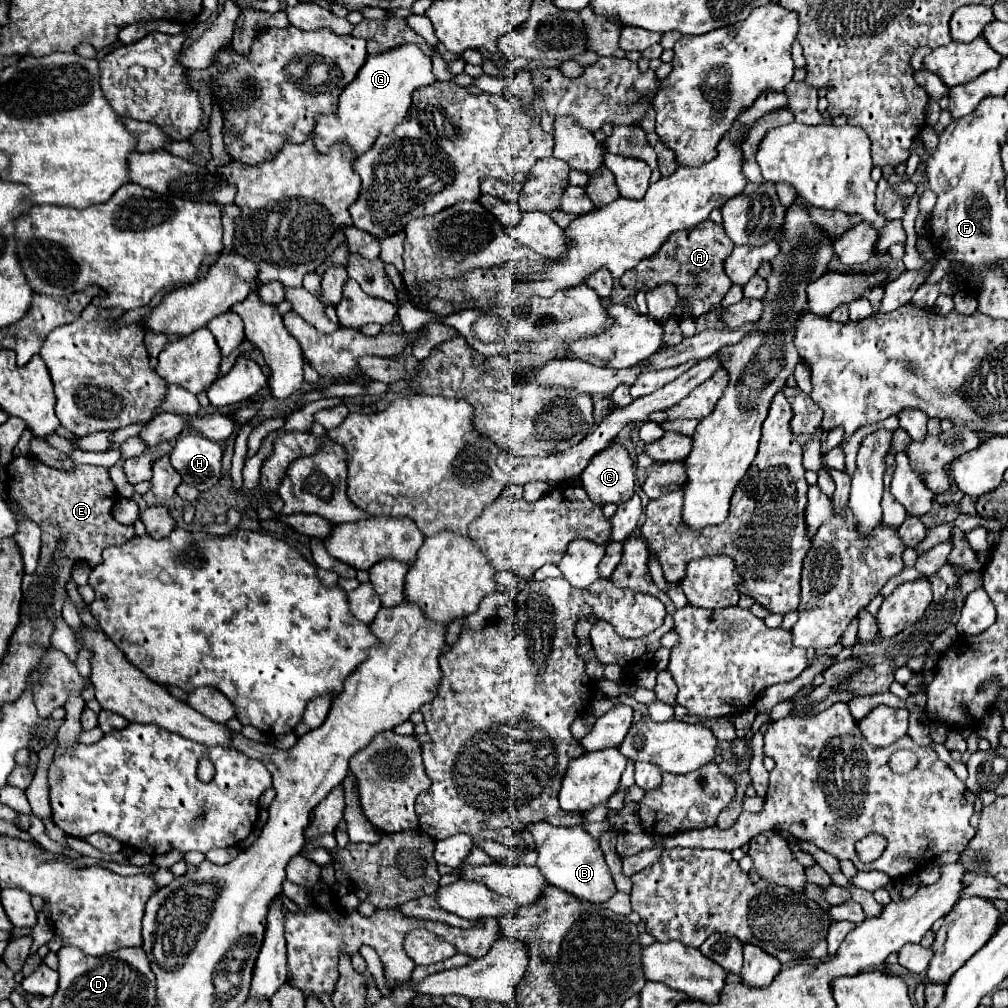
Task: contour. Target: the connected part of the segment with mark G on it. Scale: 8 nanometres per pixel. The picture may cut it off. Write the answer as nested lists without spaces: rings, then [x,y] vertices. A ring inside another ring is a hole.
[[[404,44],[400,48],[368,56],[358,76],[342,90],[338,110],[316,118],[314,142],[318,152],[326,152],[334,142],[346,142],[354,146],[358,154],[364,154],[380,134],[390,134],[406,118],[412,92],[434,82],[436,76],[432,74],[432,60],[418,44]]]

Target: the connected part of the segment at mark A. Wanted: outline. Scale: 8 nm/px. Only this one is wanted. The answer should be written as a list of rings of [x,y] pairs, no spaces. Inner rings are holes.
[[[712,220],[700,222],[692,230],[674,232],[660,248],[660,252],[648,256],[648,260],[640,260],[632,272],[626,272],[620,282],[632,290],[650,290],[658,284],[670,282],[678,288],[680,298],[688,298],[692,306],[692,316],[700,316],[720,308],[722,298],[730,290],[732,282],[724,272],[724,260],[732,254],[732,240],[728,240],[722,226],[714,224]]]

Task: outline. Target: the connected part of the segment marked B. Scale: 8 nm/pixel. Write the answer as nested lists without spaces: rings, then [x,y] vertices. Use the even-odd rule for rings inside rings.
[[[536,822],[528,826],[528,830],[538,850],[536,866],[540,868],[548,884],[576,896],[582,902],[592,902],[592,904],[602,904],[616,894],[616,886],[608,872],[604,852],[600,850],[600,844],[582,826],[560,828],[548,822]]]

